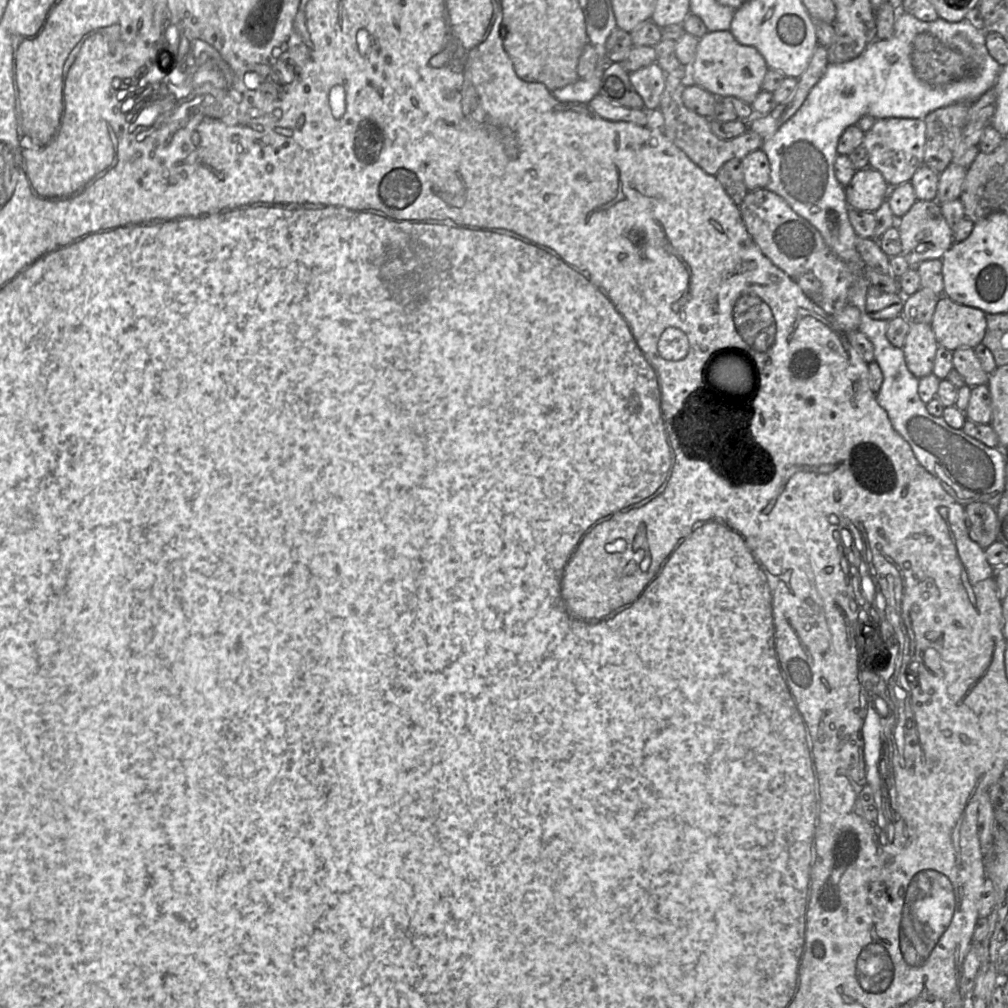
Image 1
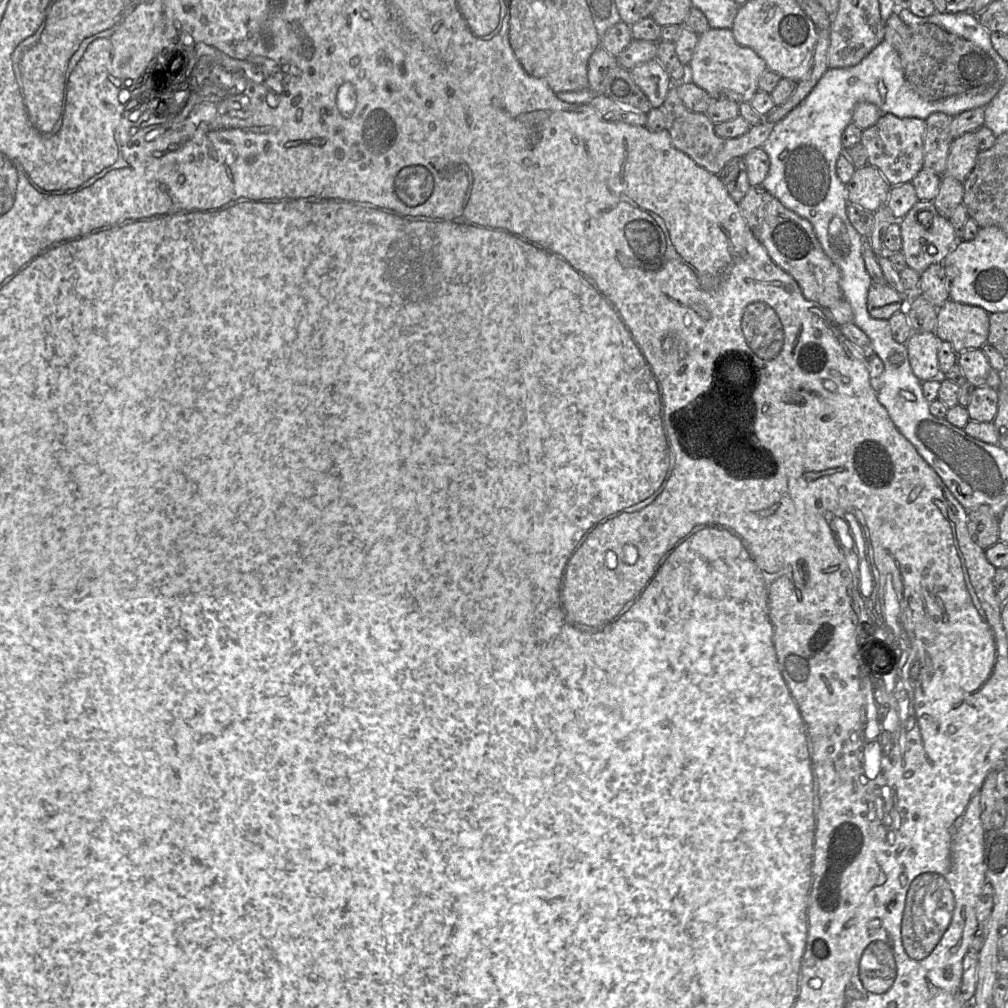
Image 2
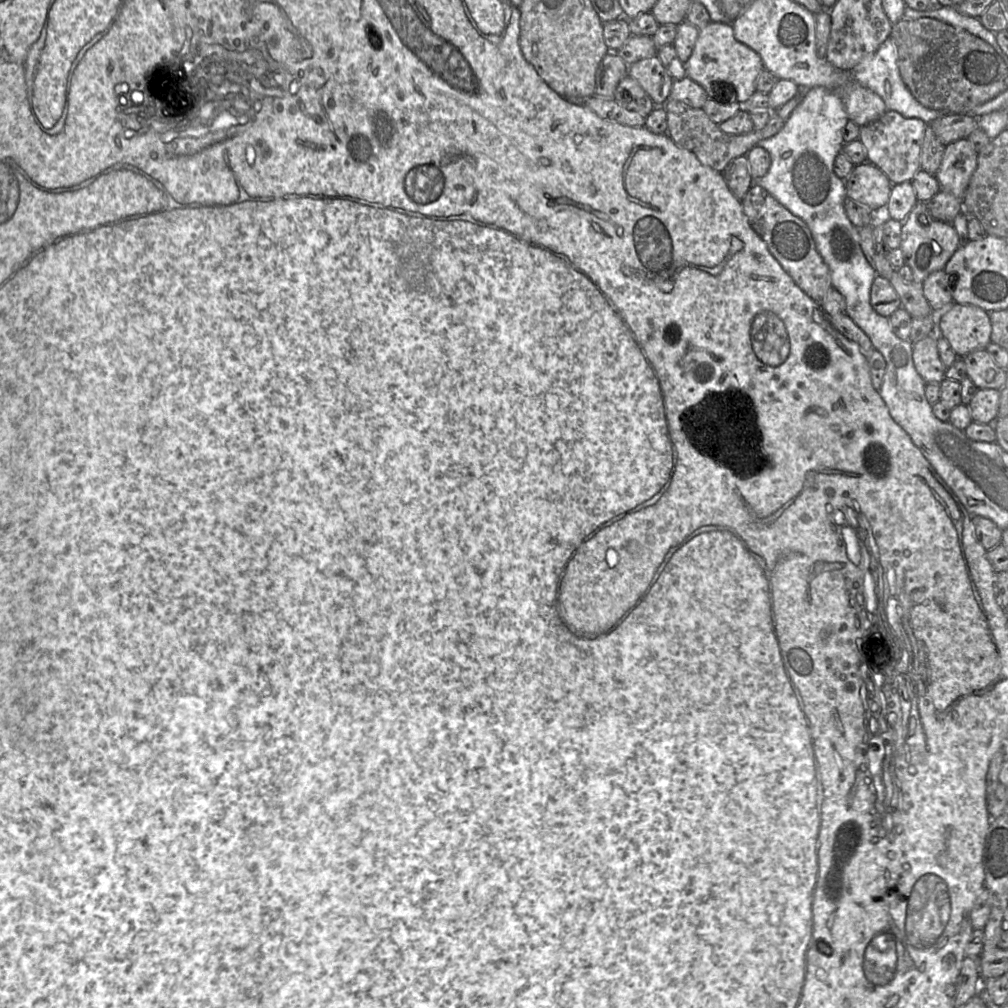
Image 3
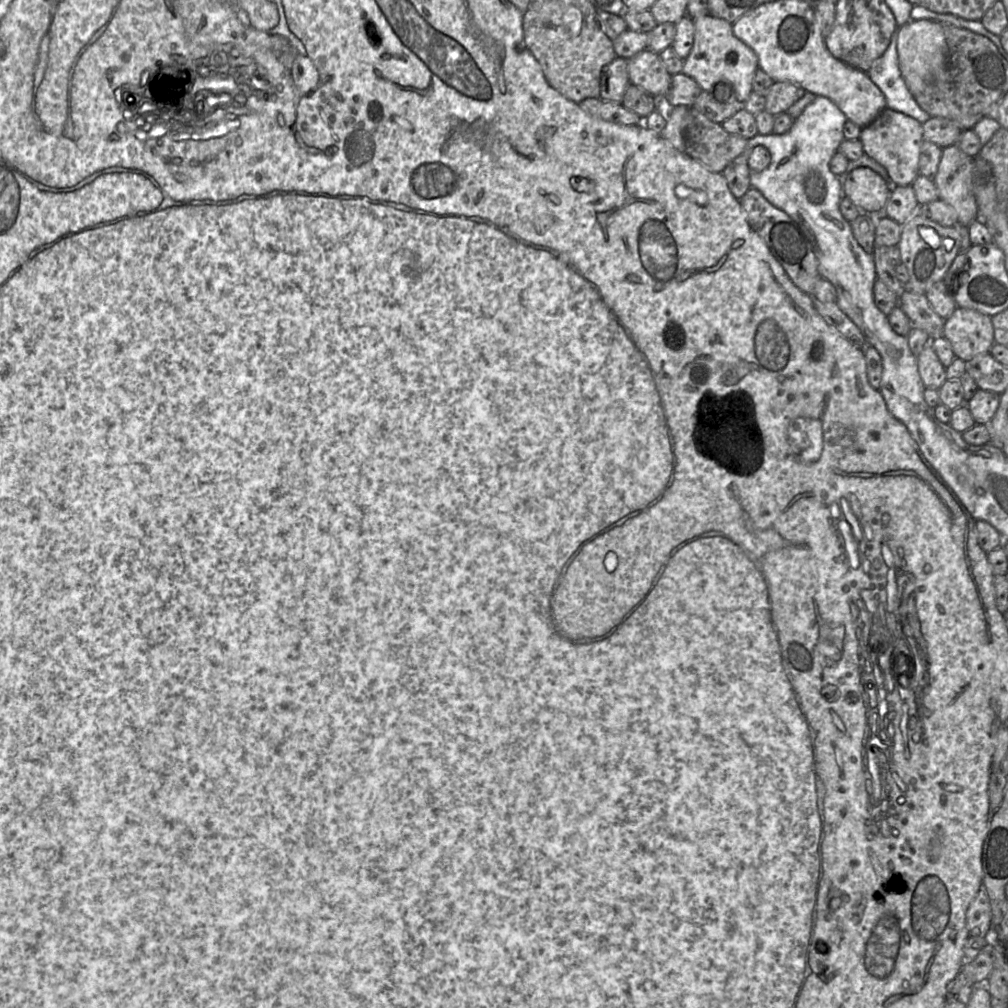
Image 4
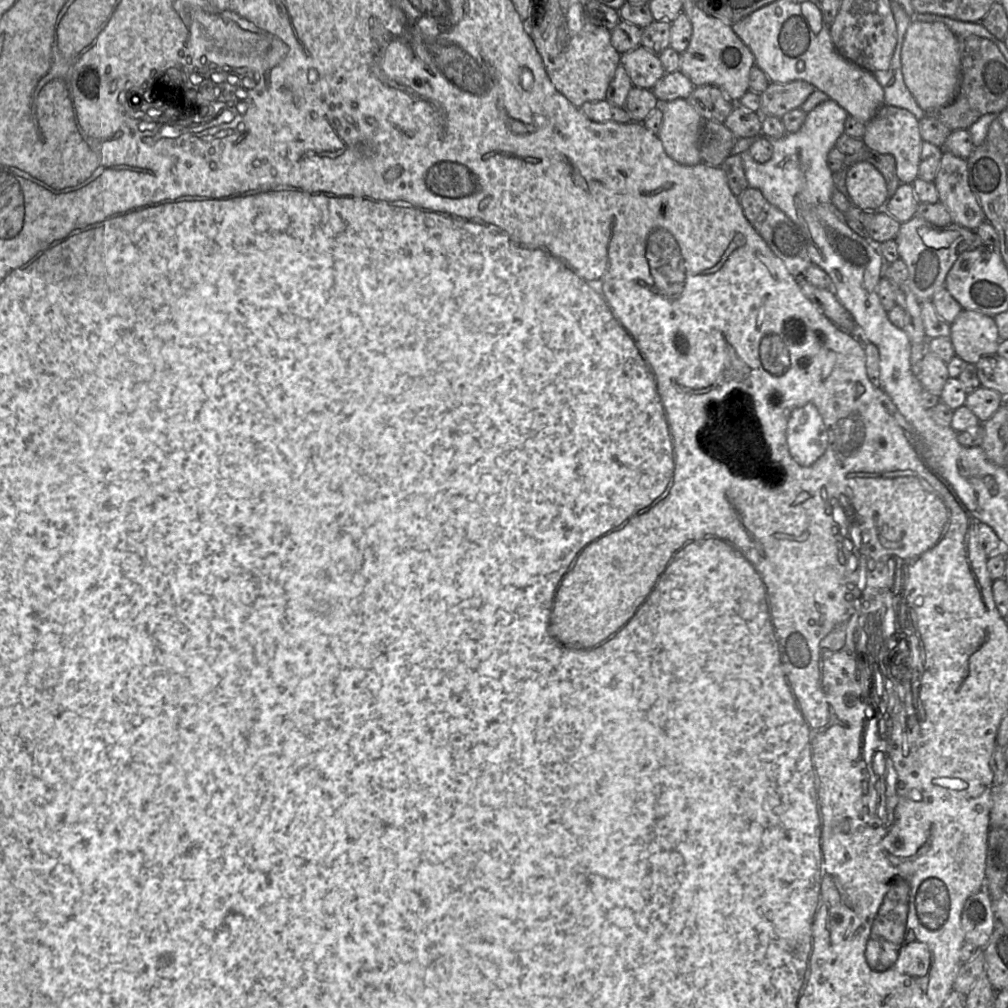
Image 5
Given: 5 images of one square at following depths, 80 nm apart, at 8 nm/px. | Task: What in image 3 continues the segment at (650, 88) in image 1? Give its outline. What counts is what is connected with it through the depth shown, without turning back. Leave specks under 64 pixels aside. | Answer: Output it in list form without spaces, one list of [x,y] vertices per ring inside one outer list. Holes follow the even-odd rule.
[[[657,55],[641,59],[628,67],[628,75],[634,78],[656,106],[665,105],[674,79],[667,72]]]

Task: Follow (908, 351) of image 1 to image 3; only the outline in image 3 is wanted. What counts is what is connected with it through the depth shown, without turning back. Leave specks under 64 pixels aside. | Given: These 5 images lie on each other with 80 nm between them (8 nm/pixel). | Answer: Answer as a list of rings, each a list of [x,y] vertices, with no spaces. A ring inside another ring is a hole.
[[[937,334],[913,344],[913,362],[919,375],[926,383],[940,384],[945,379],[946,367],[940,359]]]

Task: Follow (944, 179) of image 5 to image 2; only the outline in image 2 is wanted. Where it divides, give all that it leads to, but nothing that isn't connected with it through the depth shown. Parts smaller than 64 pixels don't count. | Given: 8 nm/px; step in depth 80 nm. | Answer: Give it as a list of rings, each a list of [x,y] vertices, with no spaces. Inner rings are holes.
[[[967,132],[954,139],[949,150],[944,174],[964,182],[973,170],[979,152],[975,132]]]

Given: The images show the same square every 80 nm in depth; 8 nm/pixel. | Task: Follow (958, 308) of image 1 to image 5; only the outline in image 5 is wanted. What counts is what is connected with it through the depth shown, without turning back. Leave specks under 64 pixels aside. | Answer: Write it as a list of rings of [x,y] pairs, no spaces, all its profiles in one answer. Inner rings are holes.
[[[966,309],[951,323],[949,339],[955,355],[974,365],[984,356],[997,354],[1001,341],[994,317]]]

